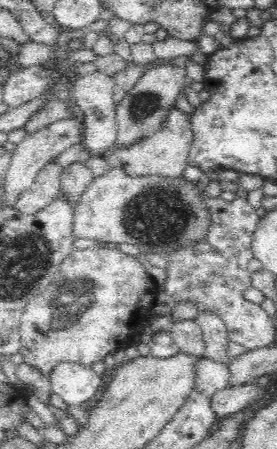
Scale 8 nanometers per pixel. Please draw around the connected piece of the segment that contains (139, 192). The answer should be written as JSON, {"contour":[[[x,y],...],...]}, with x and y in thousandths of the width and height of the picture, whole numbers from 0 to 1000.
{"contour":[[[401,372],[383,385],[318,414],[282,457],[264,463],[264,523],[426,543],[484,543],[520,566],[606,570],[643,555],[693,552],[700,541],[733,537],[765,499],[762,477],[744,459],[744,434],[715,414],[679,405],[664,392],[606,394],[545,390],[484,394],[440,372]]]}

